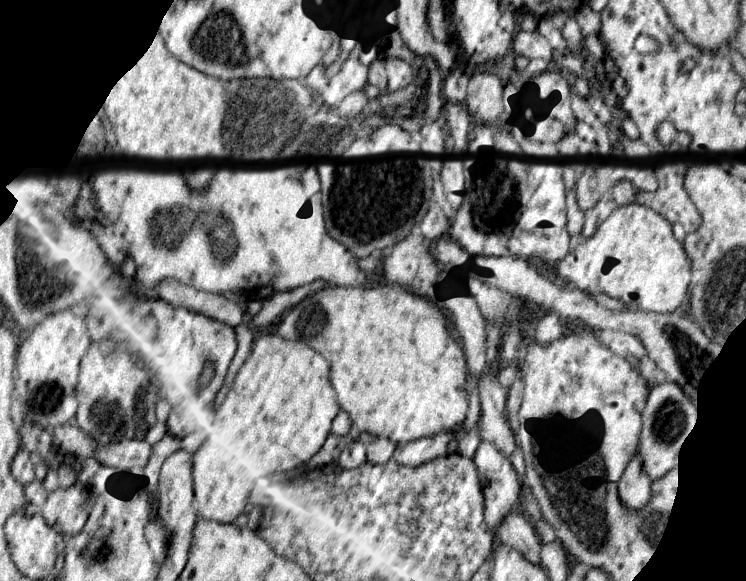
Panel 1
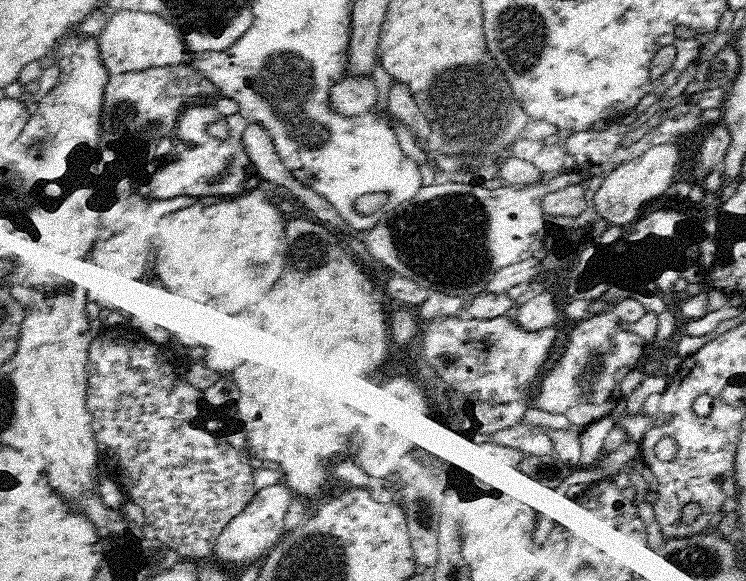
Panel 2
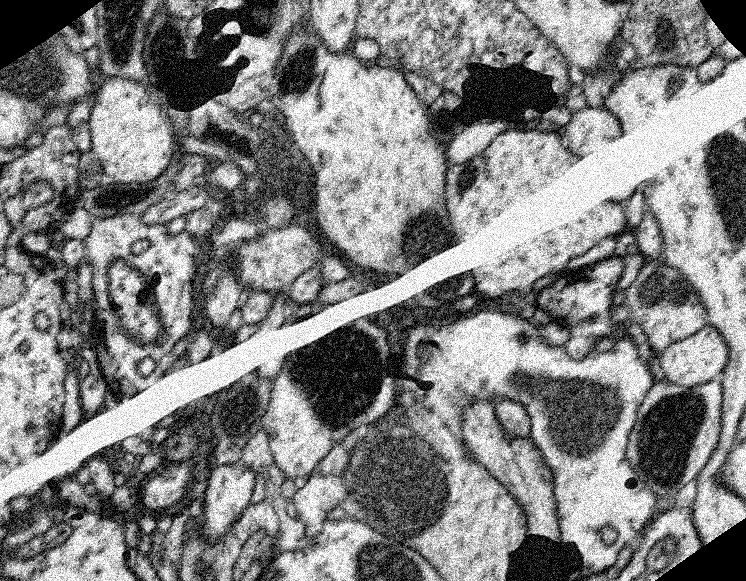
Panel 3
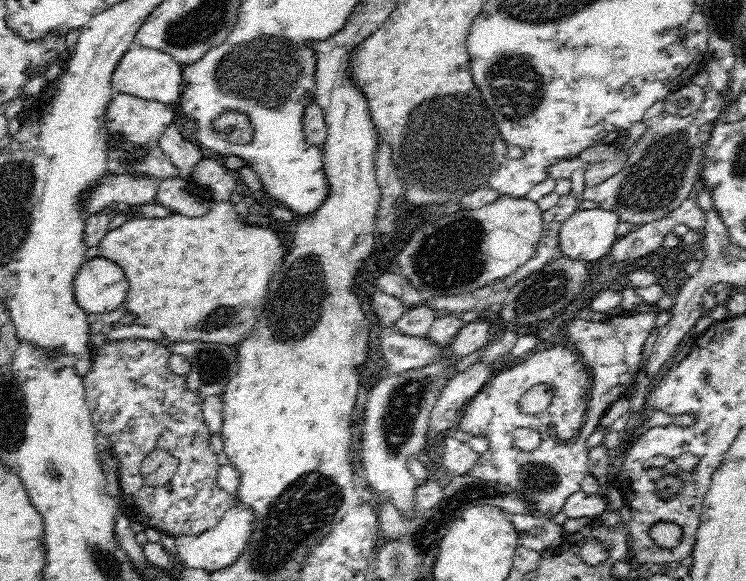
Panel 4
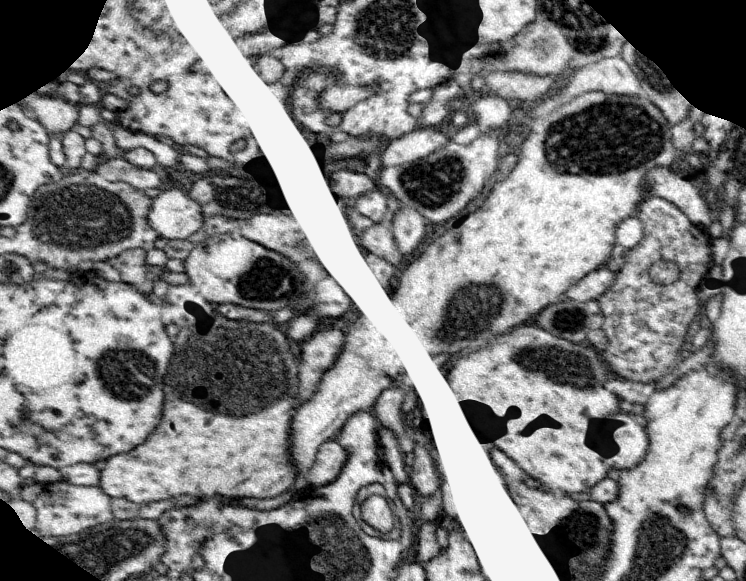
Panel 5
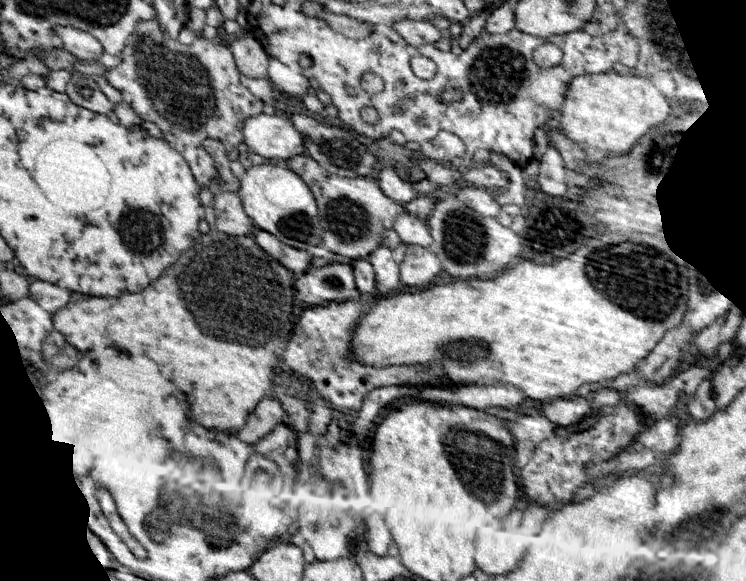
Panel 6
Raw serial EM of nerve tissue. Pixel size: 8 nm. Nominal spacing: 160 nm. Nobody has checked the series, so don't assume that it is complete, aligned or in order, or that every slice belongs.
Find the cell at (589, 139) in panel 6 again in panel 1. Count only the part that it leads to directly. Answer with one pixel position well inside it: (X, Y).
(632, 256)

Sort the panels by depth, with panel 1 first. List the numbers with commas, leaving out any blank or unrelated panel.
1, 2, 3, 4, 5, 6

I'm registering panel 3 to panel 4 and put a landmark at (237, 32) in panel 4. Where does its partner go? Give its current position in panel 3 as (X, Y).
(636, 437)

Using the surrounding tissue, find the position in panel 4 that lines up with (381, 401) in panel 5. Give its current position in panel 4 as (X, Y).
(296, 217)

